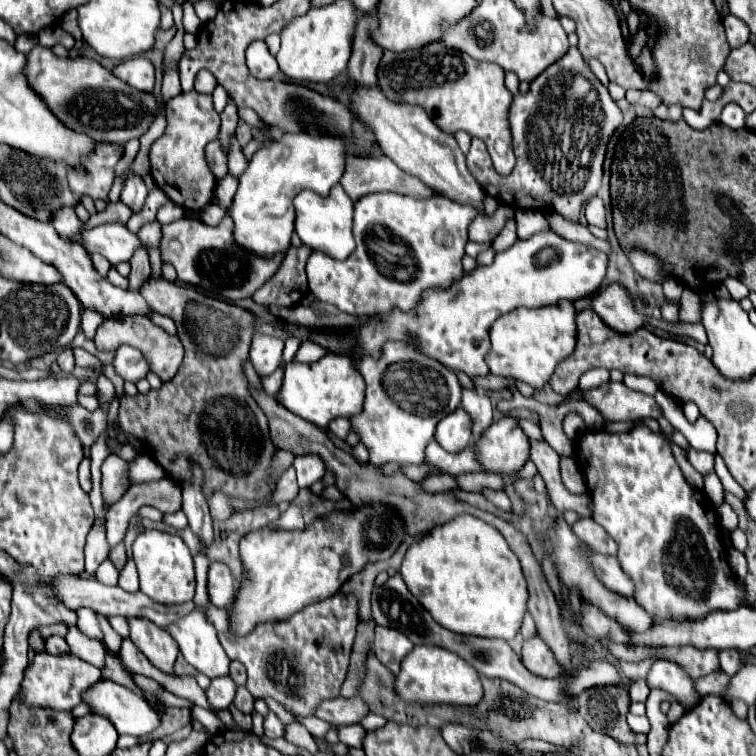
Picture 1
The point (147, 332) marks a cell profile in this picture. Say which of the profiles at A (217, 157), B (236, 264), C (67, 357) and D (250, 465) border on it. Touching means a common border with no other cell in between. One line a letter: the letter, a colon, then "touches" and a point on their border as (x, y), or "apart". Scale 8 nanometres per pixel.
A: apart
B: apart
C: apart
D: touches (182, 358)

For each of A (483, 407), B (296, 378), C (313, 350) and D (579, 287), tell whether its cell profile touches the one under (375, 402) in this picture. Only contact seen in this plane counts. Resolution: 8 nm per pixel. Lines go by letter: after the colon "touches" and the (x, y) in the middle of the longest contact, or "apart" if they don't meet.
A: touches (460, 396)
B: touches (364, 388)
C: apart
D: touches (381, 348)

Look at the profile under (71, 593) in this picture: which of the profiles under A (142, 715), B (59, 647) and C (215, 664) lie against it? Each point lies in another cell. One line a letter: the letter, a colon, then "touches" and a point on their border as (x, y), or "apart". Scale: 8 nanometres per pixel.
A: apart
B: apart
C: touches (180, 617)

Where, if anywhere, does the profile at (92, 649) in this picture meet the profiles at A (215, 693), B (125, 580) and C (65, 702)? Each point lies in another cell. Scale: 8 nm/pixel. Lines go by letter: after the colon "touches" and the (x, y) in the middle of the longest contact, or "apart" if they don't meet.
A: apart
B: apart
C: touches (85, 661)

